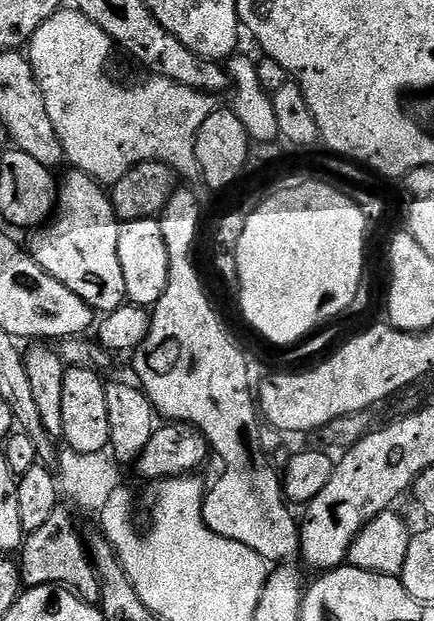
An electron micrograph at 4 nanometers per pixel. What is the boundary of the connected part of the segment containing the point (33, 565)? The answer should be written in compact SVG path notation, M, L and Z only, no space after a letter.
M64 504L57 506L54 512L50 512L50 520L46 520L46 524L42 524L42 528L31 531L27 535L22 547L22 555L24 554L22 582L28 588L76 582L76 586L74 585L75 593L79 594L84 601L96 604L100 601L100 578L96 574L95 566L92 565L85 539L83 537L80 539L80 530L76 527L76 518L67 510L66 506Z

